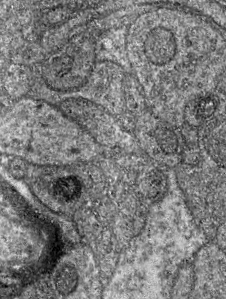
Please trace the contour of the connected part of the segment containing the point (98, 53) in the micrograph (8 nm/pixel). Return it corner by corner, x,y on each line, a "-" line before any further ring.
124,25
103,32
96,41
95,60
115,62
123,68
125,74
134,74
126,48
128,28

